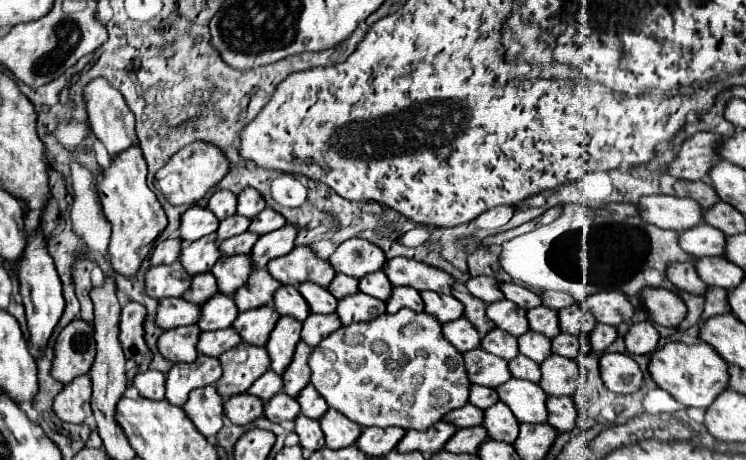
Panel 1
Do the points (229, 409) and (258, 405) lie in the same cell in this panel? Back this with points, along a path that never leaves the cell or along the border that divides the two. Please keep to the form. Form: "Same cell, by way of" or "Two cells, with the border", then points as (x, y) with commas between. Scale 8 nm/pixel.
Same cell, by way of (236, 402), (250, 400)

